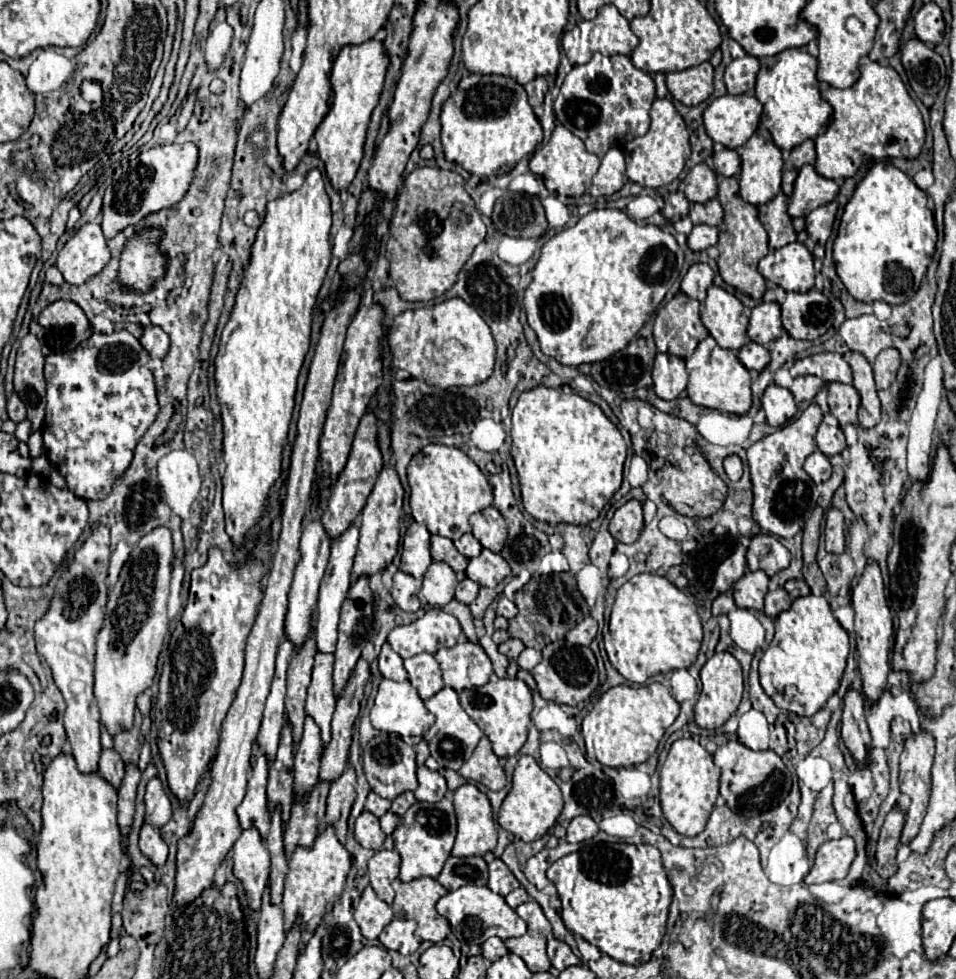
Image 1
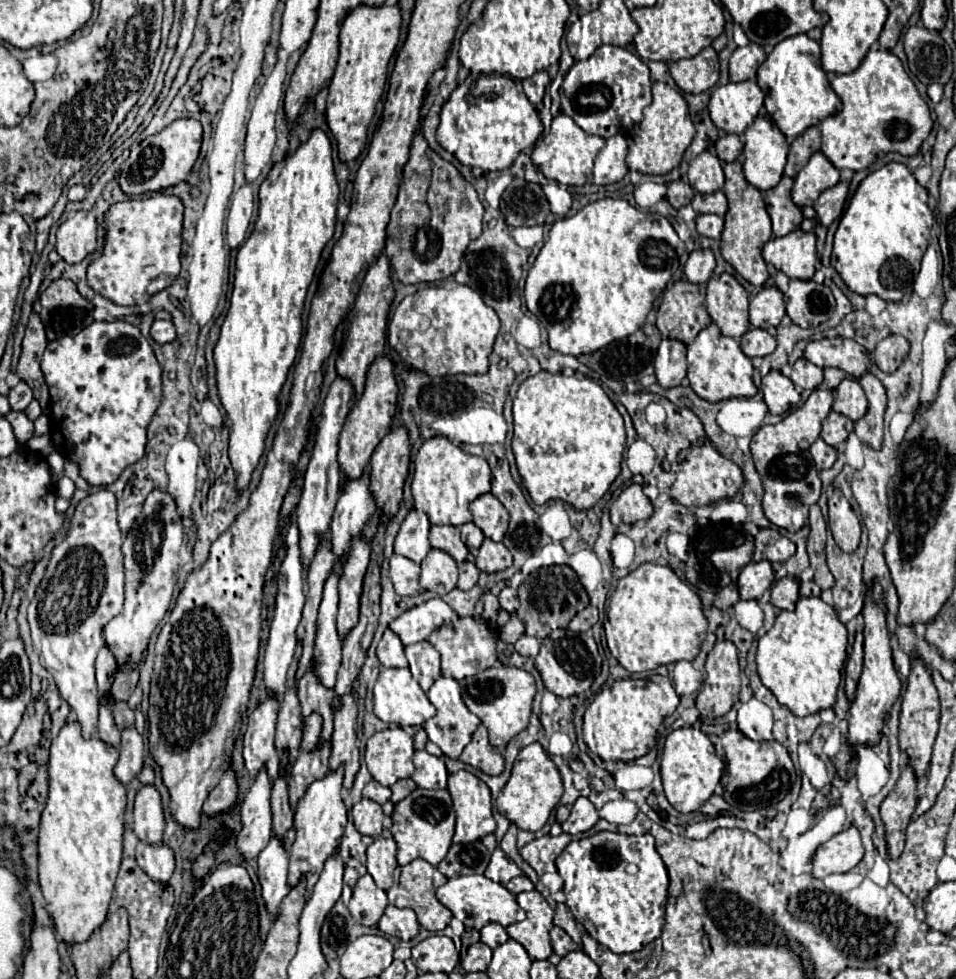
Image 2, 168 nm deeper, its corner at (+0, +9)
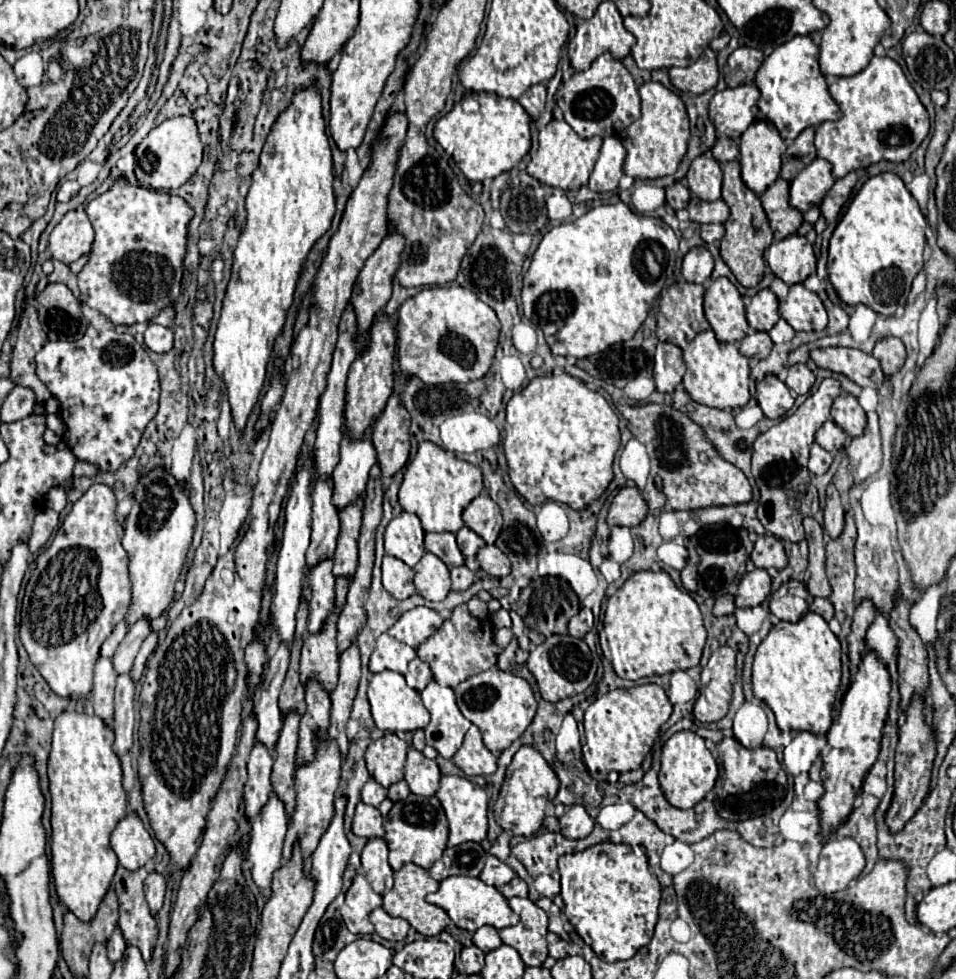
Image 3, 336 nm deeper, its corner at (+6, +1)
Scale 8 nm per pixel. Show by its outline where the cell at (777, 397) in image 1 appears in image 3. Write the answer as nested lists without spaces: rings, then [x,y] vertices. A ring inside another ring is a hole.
[[[767,375],[757,383],[757,401],[769,419],[781,419],[793,407],[793,397],[787,385],[775,375]]]

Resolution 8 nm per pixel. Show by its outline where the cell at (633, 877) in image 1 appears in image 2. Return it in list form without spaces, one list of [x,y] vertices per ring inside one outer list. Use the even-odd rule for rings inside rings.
[[[603,831],[571,841],[555,863],[565,881],[567,907],[595,941],[613,953],[633,953],[661,935],[669,875],[649,833],[621,835]]]

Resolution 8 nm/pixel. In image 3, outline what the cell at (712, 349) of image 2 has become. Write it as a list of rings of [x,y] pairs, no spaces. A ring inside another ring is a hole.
[[[713,329],[701,331],[685,351],[687,373],[683,387],[693,401],[715,409],[737,409],[749,403],[749,363],[733,343],[721,343],[715,339]]]

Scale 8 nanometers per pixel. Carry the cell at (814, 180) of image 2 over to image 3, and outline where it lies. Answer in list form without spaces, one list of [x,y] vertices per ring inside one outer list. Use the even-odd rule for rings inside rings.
[[[815,159],[791,181],[791,207],[805,213],[807,209],[821,203],[833,183],[835,177],[831,175],[831,165],[825,159]]]

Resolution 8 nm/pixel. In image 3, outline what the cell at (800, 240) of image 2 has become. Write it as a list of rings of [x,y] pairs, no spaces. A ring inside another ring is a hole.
[[[789,235],[787,239],[771,243],[765,251],[765,261],[773,275],[787,285],[803,283],[815,271],[817,263],[811,243],[801,235]]]

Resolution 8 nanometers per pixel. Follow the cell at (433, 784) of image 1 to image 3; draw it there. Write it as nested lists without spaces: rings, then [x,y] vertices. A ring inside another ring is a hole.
[[[411,749],[405,761],[405,781],[415,795],[431,797],[439,789],[441,771],[433,759],[427,759],[421,751]]]

